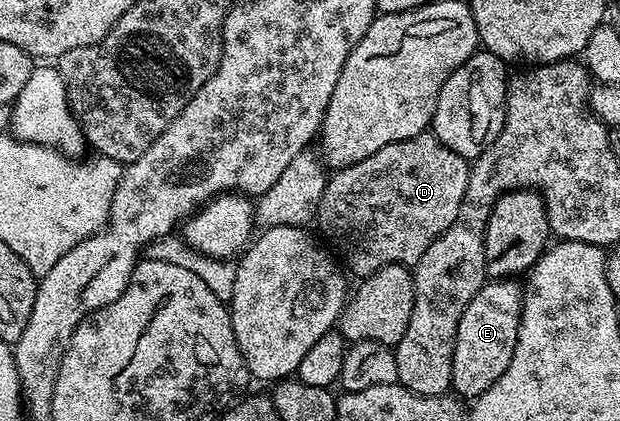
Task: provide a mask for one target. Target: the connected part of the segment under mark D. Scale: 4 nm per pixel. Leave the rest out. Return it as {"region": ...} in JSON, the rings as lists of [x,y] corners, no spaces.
{"region":[[[422,132],[413,138],[381,146],[377,154],[361,158],[361,162],[353,166],[332,171],[327,177],[325,194],[321,194],[317,225],[331,239],[330,247],[341,257],[346,271],[355,278],[368,276],[390,264],[414,266],[436,238],[453,226],[453,218],[457,218],[457,210],[461,210],[461,198],[465,198],[465,186],[469,186],[470,173],[467,159],[453,154],[434,132]]]}

